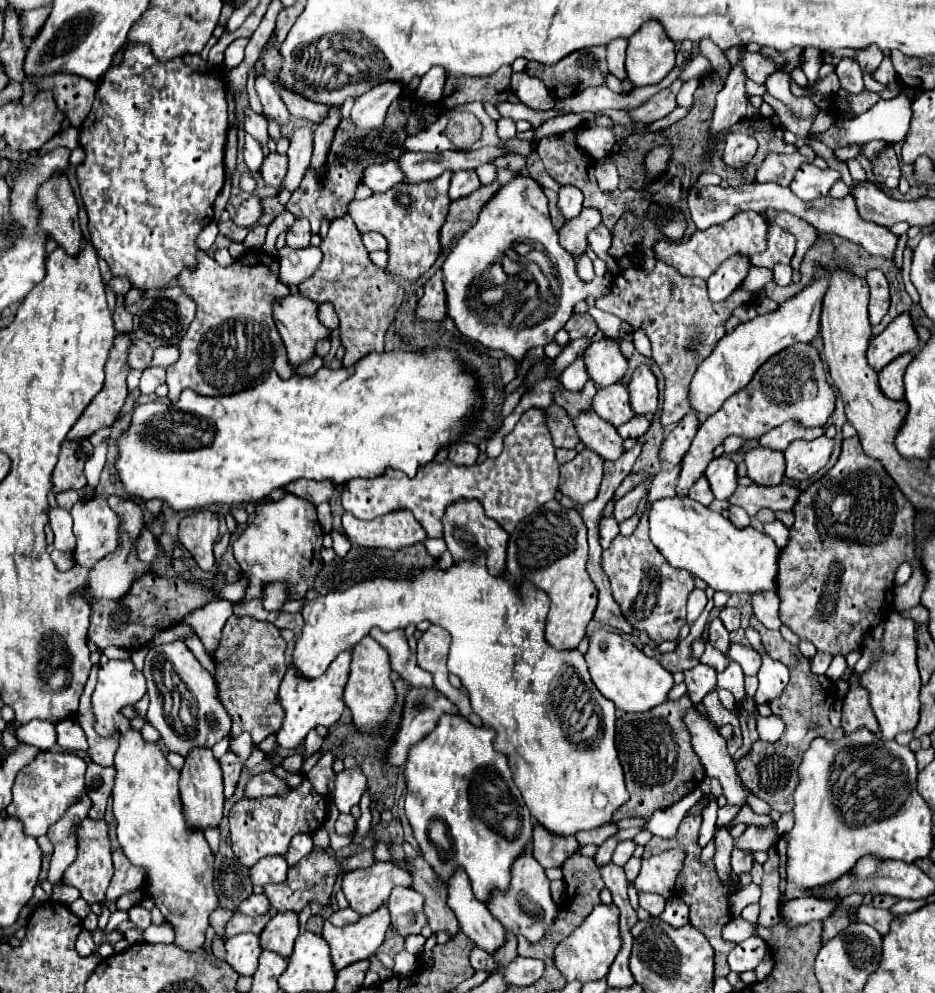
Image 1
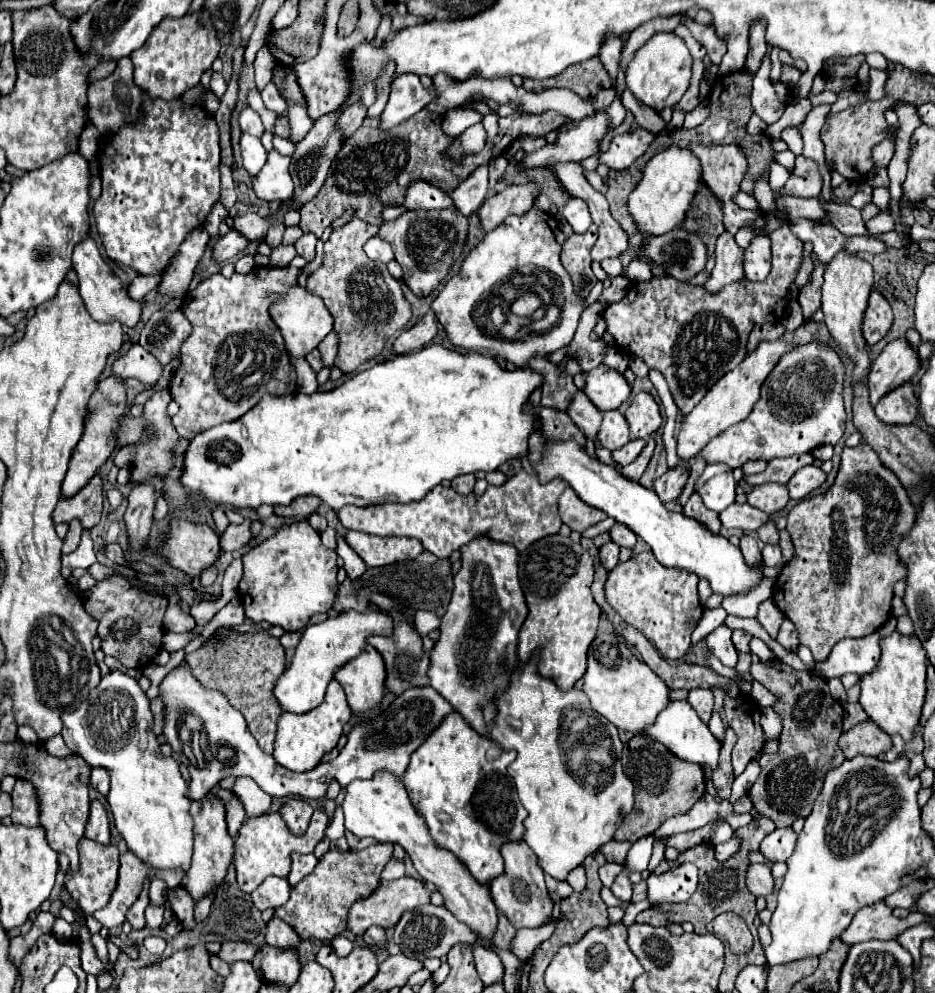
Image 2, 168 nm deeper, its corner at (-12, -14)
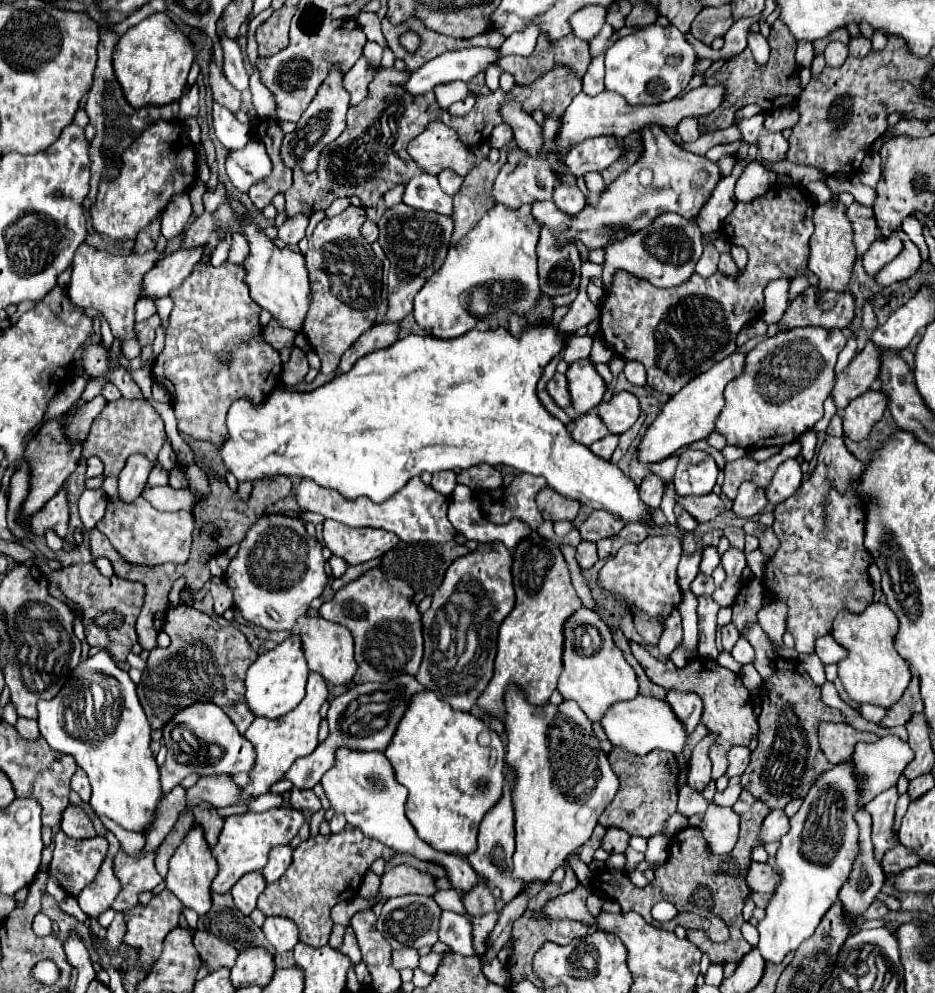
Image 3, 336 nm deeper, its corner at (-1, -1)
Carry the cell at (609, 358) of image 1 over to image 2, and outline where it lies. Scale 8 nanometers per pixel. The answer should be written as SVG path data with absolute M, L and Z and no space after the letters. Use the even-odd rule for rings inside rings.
M599 364L591 372L587 372L585 382L587 384L583 392L601 412L619 408L631 396L631 386L625 376L605 364Z

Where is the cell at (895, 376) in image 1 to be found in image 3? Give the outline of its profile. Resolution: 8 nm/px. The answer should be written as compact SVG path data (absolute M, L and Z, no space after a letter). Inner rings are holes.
M866 391L856 401L852 401L842 411L844 435L852 441L862 441L868 437L870 429L882 419L888 399L880 391Z

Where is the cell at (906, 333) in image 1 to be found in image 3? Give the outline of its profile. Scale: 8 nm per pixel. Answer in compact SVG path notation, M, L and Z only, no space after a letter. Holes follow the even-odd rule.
M868 343L852 361L850 365L836 375L836 385L830 393L838 411L842 411L852 399L860 397L870 389L874 379L880 373L880 353L872 343Z

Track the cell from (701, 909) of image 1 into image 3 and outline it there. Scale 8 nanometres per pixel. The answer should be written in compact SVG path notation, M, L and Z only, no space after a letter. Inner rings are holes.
M742 789L738 801L734 803L734 811L742 811L742 829L740 829L740 837L738 837L736 847L728 855L714 855L710 851L702 831L686 827L672 837L672 847L670 847L668 861L660 869L656 869L654 881L648 883L646 887L636 889L631 885L628 875L623 871L605 868L594 875L592 889L610 897L610 899L616 899L624 913L626 911L640 913L646 919L646 923L656 928L674 931L676 925L682 925L686 929L704 931L712 941L722 941L722 943L712 943L700 931L688 931L688 939L700 951L708 953L714 963L720 963L720 965L738 963L752 949L740 933L742 907L744 907L744 901L752 893L752 889L746 883L746 875L748 875L748 869L750 869L750 863L752 863L750 861L752 849L758 847L758 845L764 845L764 841L760 839L760 825L762 825L764 817L770 813L770 807L760 803L760 799L756 799L750 791ZM662 900L674 903L680 911L680 915L672 923L661 924L652 919L652 907ZM684 911L690 911L690 913L684 913ZM704 917L712 917L712 919L704 919ZM718 917L728 925L730 937L728 937L728 929L724 927L724 923ZM724 939L728 939L728 941L724 941Z

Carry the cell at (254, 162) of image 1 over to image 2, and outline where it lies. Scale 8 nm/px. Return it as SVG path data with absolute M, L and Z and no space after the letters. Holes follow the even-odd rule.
M241 136L241 154L243 154L243 168L251 174L257 176L263 168L263 164L267 162L267 152L261 144L259 138L255 136Z

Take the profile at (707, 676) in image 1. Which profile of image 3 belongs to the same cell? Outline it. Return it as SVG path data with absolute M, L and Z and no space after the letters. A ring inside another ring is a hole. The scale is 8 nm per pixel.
M668 691L666 699L668 699L670 709L684 723L686 733L690 735L696 729L696 725L700 723L702 699L696 697L694 693L680 693L680 691Z

